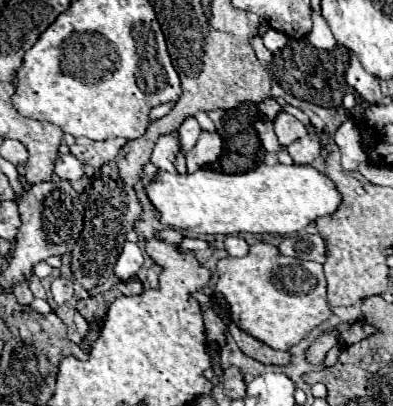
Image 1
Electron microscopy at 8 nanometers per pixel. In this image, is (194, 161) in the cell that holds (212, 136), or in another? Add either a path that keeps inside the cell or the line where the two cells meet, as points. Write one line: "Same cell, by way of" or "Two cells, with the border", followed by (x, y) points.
Same cell, by way of (201, 150)

